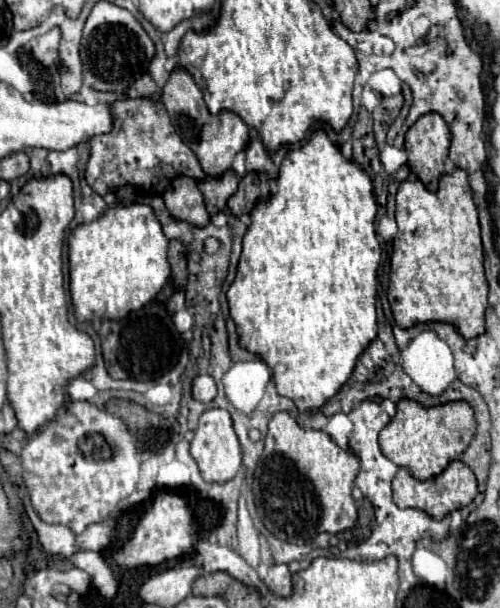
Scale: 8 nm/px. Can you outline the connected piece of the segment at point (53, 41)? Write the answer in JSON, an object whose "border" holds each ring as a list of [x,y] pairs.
{"border":[[[53,27],[45,35],[39,35],[39,37],[31,39],[33,59],[47,69],[59,65],[59,43],[61,43],[59,27]]]}

